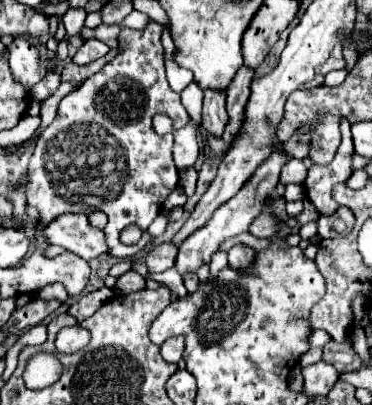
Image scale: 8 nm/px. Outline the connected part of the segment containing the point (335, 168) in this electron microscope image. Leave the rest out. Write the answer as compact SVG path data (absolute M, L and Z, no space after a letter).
M342 120L340 128L342 128L342 144L334 160L326 166L314 164L304 182L308 200L312 200L312 204L320 210L322 216L330 216L340 208L340 204L336 204L332 198L332 188L336 184L344 184L352 174L354 144L352 144L352 134L350 134L350 124Z

